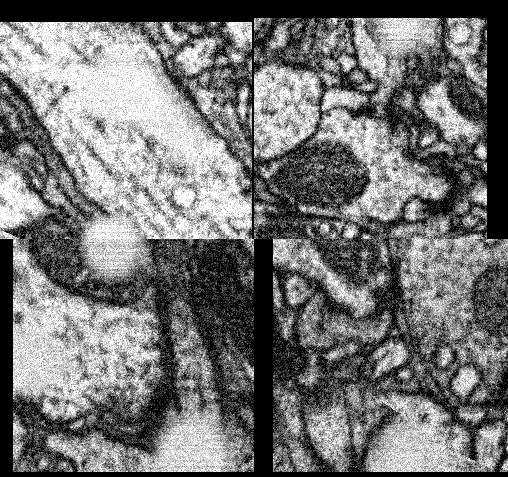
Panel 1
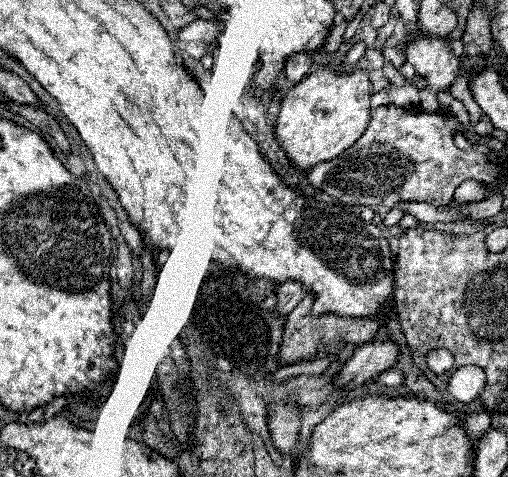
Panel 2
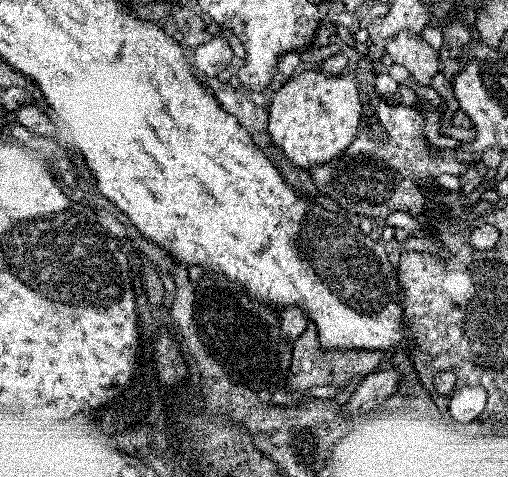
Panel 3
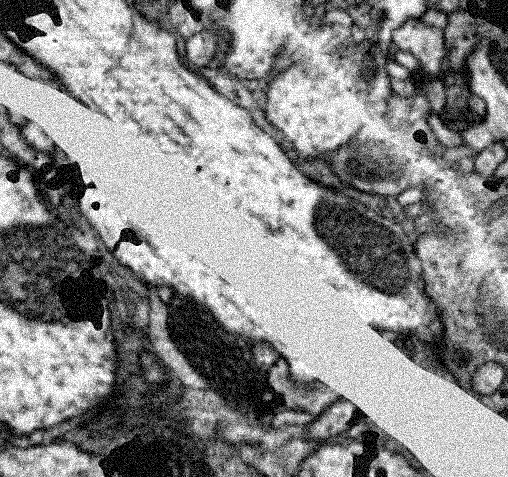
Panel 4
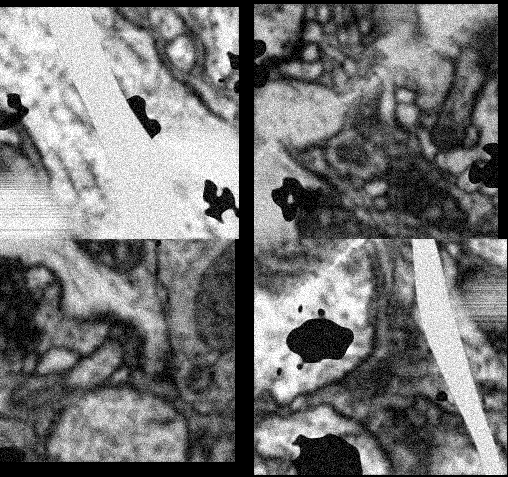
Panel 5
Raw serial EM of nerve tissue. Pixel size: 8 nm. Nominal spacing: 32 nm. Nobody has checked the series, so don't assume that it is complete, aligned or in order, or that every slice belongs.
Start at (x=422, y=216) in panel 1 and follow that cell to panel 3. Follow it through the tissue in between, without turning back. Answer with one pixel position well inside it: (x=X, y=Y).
(x=451, y=183)

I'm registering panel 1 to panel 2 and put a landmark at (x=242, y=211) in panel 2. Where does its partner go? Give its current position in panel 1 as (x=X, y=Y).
(x=219, y=213)

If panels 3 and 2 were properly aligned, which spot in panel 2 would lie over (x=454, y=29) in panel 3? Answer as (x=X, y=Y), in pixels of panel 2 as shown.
(x=474, y=37)

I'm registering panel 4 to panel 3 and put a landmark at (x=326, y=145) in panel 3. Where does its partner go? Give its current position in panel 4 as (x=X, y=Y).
(x=333, y=128)

